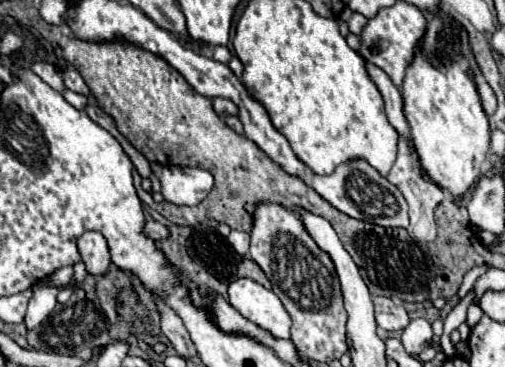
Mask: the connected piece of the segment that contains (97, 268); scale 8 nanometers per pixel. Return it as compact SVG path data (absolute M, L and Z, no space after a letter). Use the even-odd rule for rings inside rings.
M87 231L77 239L77 249L81 255L81 261L85 263L85 269L89 275L103 275L107 273L111 259L109 249L101 233Z

